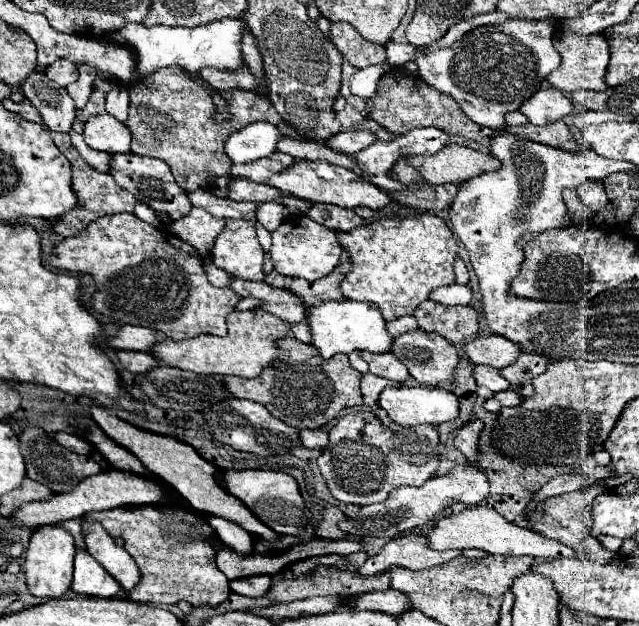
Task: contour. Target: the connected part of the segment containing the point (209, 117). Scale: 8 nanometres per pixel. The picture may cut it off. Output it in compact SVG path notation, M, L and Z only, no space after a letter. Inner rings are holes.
M175 67L157 69L151 77L145 77L141 83L129 85L129 119L127 127L131 131L131 151L137 155L157 157L167 161L179 187L187 191L207 189L213 191L215 179L221 175L231 175L231 159L223 153L225 139L251 123L271 121L273 125L283 125L281 115L275 111L271 101L253 91L221 91L223 99L229 105L229 119L215 121L215 105L211 93L195 85L189 79L189 73Z

